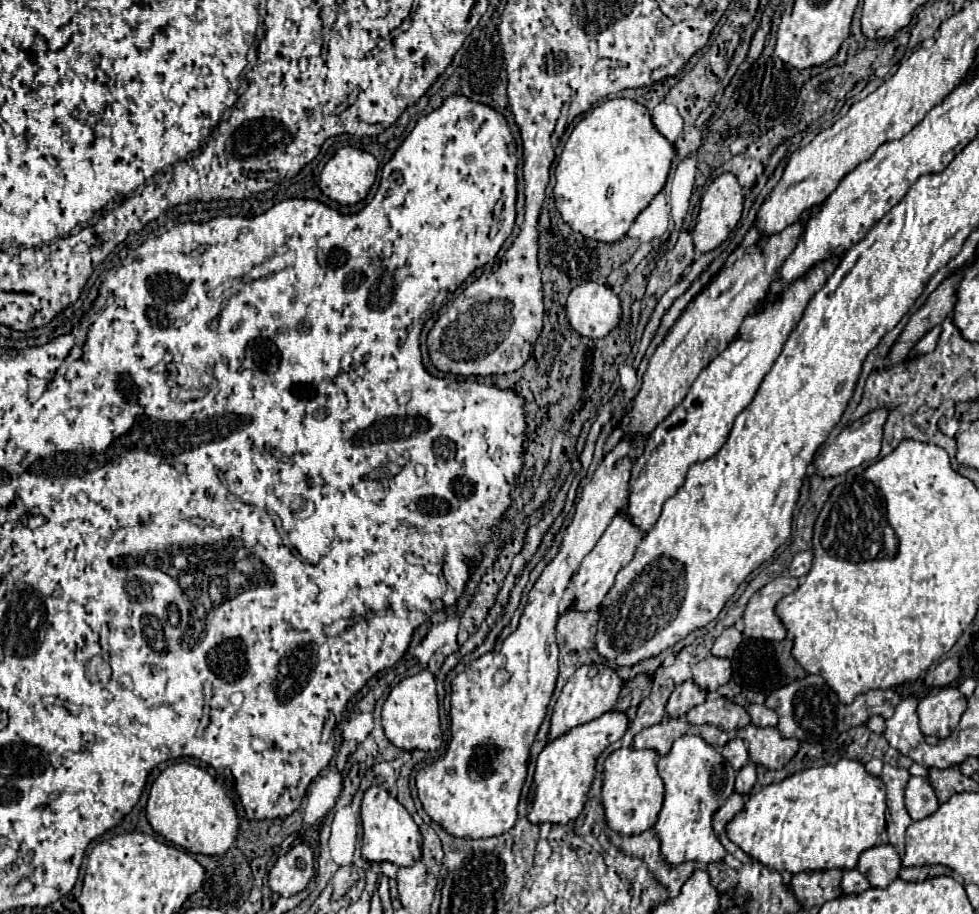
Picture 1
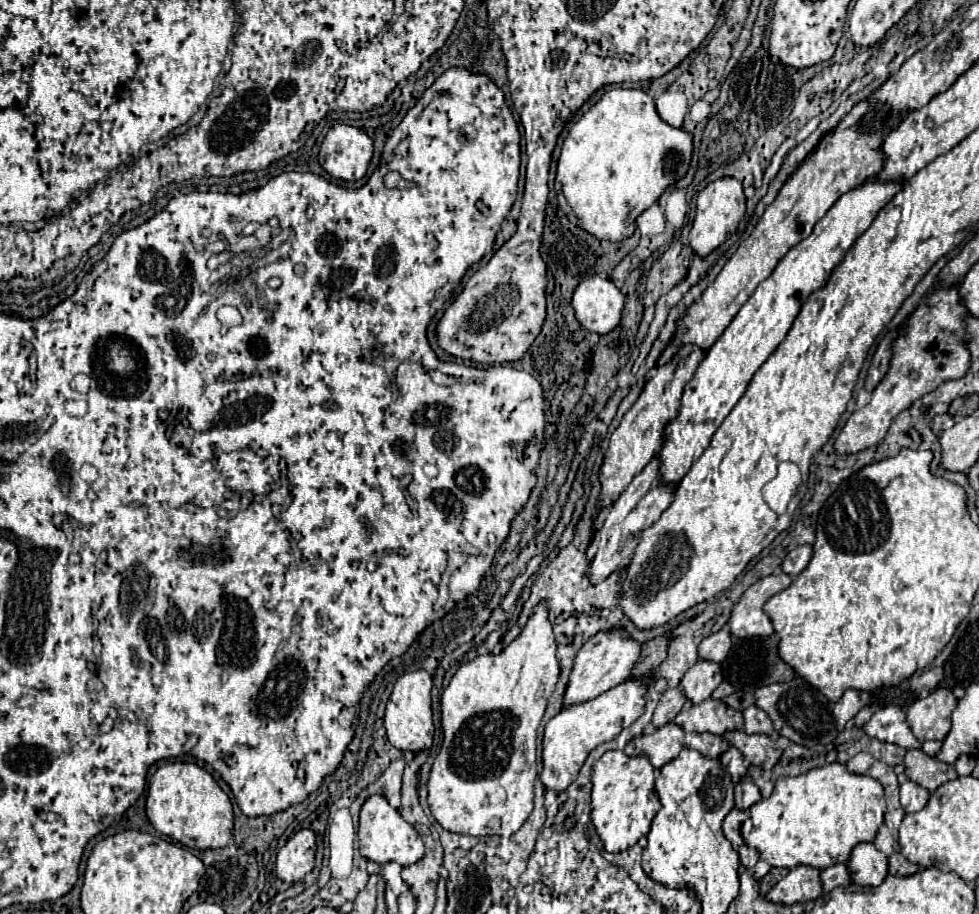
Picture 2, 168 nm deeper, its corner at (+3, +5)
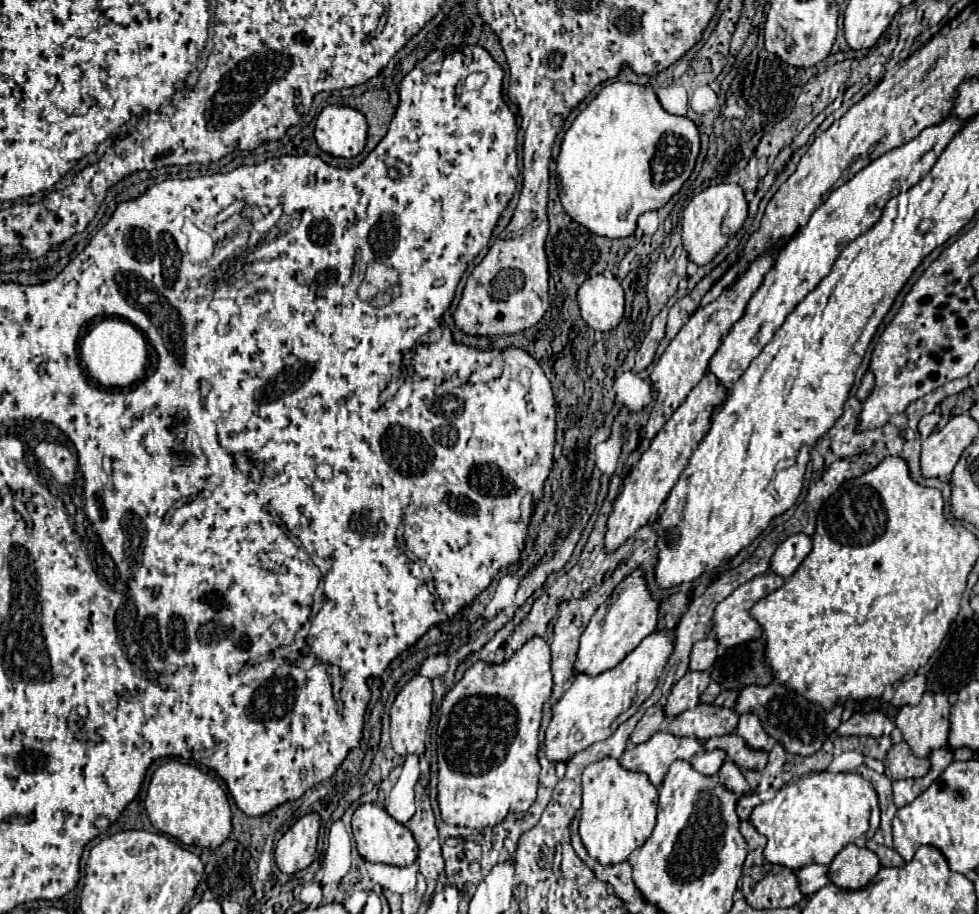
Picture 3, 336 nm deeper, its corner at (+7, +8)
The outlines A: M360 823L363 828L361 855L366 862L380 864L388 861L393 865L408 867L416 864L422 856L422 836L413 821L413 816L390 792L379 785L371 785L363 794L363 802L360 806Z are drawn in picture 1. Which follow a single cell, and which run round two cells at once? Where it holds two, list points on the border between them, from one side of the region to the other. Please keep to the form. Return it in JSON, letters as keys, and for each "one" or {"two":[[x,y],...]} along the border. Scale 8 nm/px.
{"A":"one"}

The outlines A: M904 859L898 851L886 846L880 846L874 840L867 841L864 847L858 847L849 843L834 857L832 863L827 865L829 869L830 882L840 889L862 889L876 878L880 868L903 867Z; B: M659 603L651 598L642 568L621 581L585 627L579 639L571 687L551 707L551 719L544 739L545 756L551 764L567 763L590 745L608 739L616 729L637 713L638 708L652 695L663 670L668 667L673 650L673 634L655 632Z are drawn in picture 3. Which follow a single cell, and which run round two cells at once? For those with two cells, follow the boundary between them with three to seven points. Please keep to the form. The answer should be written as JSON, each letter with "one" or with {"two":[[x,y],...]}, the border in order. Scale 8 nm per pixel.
{"A":{"two":[[865,847],[869,848],[878,857],[881,867]]},"B":{"two":[[654,632],[612,668],[596,676],[585,673],[575,675]]}}

